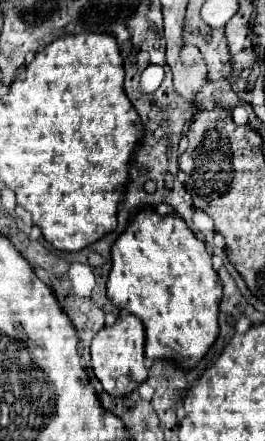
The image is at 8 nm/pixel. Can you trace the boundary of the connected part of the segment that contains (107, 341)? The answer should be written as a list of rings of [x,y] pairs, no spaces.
[[[131,314],[119,318],[113,326],[105,326],[99,330],[91,342],[91,362],[93,362],[93,374],[101,382],[103,390],[111,396],[125,396],[131,394],[141,382],[147,380],[147,368],[143,364],[145,344],[145,330],[139,318],[133,318]]]

